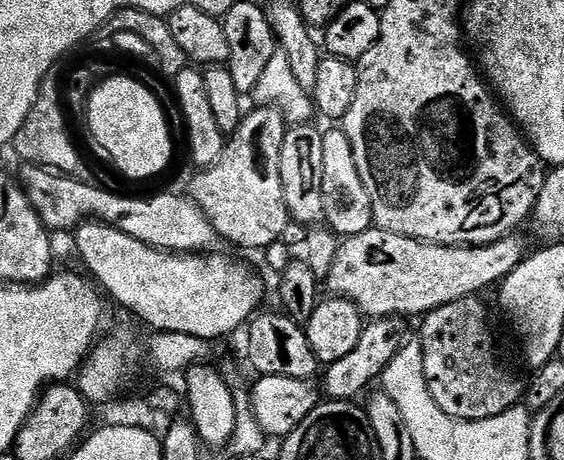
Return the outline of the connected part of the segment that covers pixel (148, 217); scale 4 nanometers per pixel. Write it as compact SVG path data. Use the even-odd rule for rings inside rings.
M53 172L50 177L48 189L34 190L30 193L30 200L40 224L53 234L64 233L67 229L75 230L91 218L93 222L110 225L130 239L165 253L200 255L211 250L208 248L212 244L217 244L218 238L212 230L212 224L187 196L160 193L157 197L119 197L116 193L96 189L95 184L83 185L61 173Z

